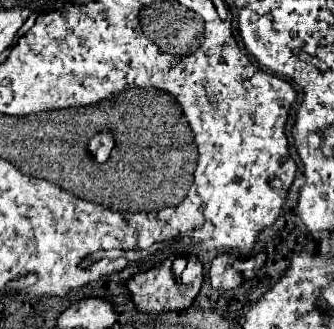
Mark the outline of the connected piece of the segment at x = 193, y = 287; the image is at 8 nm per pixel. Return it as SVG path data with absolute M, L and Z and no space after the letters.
M191 255L181 285L175 281L175 273L171 269L171 259L165 259L159 265L151 267L149 271L133 275L129 279L127 287L129 287L133 303L137 305L139 311L163 313L163 311L181 311L181 309L187 309L193 303L193 299L197 297L197 293L201 289L201 283L203 283L203 265L201 265L201 261L195 255Z

